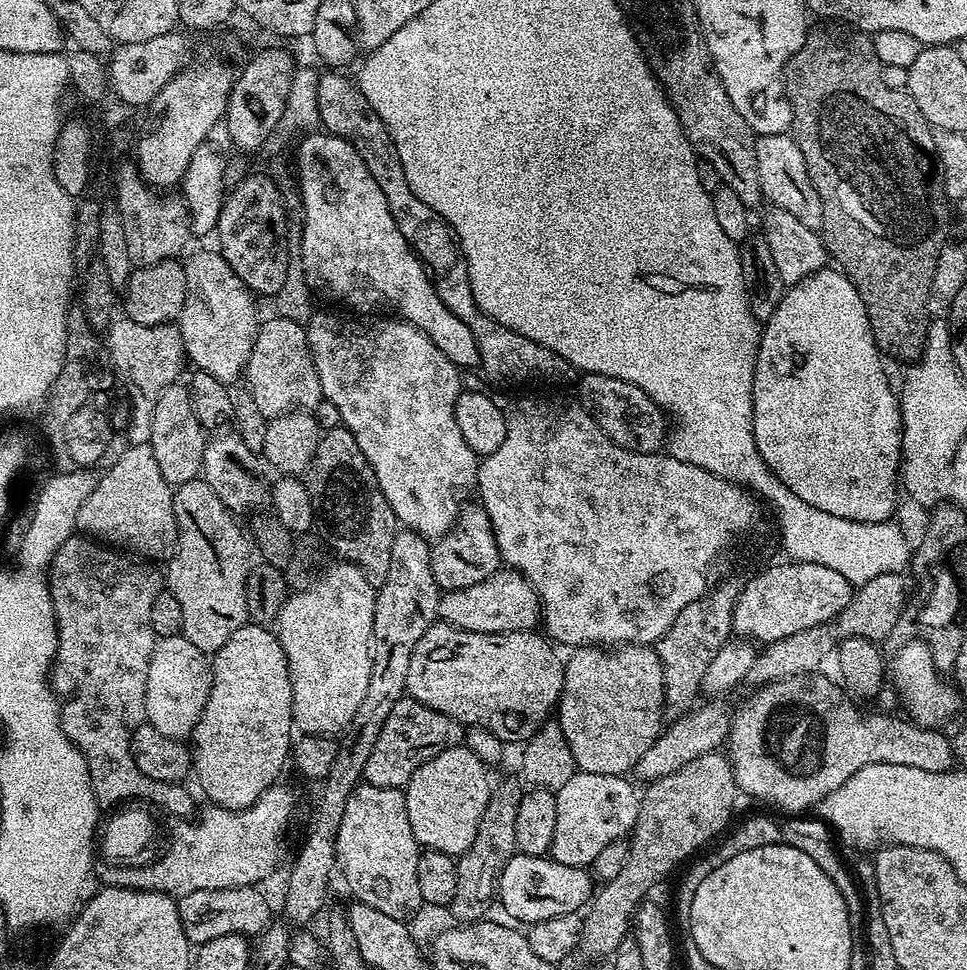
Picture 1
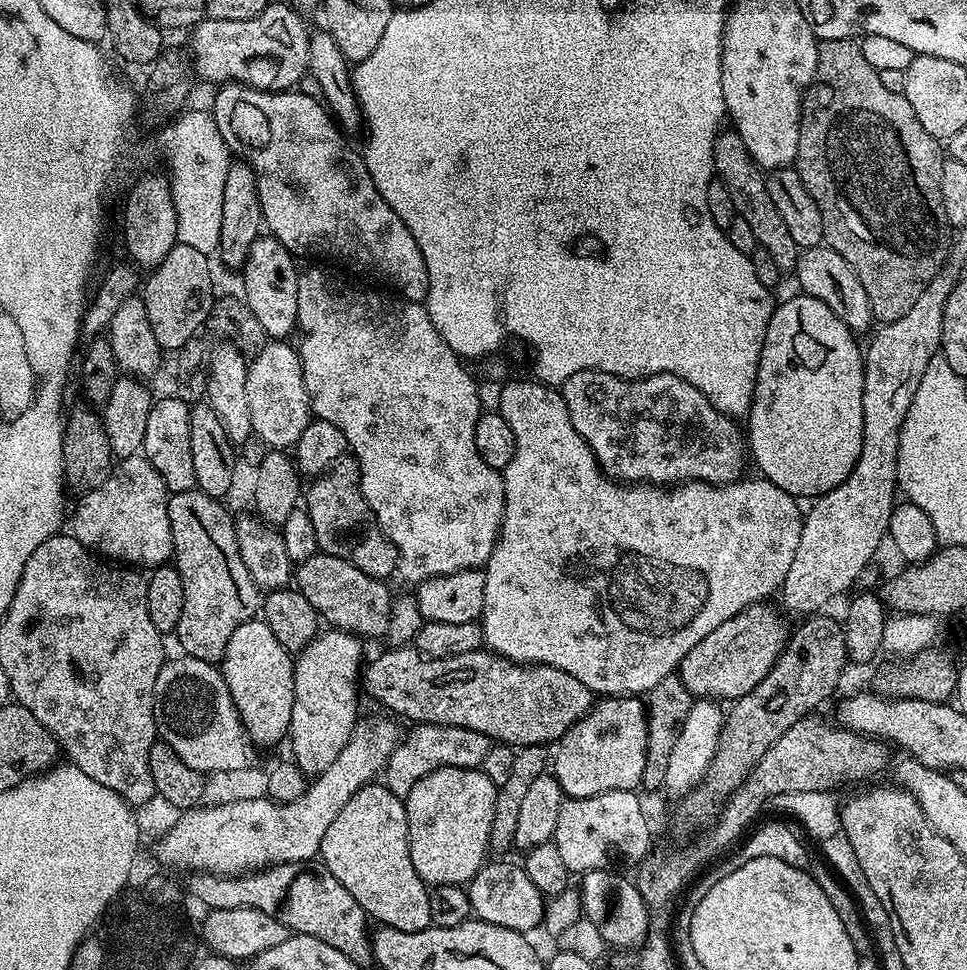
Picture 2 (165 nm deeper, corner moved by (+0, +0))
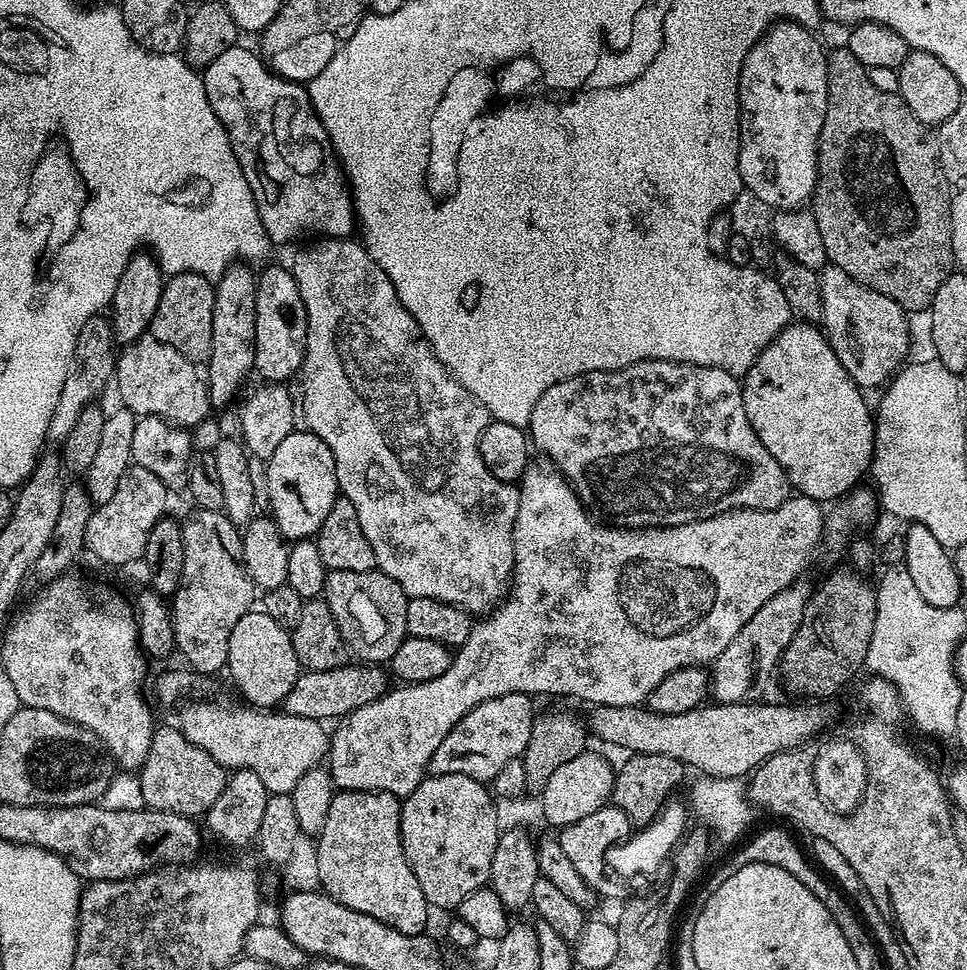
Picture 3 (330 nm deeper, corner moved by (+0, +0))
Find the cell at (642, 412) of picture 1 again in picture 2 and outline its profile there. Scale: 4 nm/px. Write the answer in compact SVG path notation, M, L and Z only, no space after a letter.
M578 370L578 374L566 378L562 391L574 430L582 434L600 468L617 482L671 486L705 477L710 484L730 484L741 479L744 456L746 460L746 436L741 425L739 428L733 417L710 407L702 390L674 374L659 372L639 380L624 380L598 370Z

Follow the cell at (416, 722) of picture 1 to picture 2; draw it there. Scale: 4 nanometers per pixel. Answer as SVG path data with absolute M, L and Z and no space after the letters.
M416 724L409 728L412 729L403 733L394 754L388 756L382 773L384 787L401 798L407 798L422 777L439 768L480 768L493 745L486 734L462 726Z

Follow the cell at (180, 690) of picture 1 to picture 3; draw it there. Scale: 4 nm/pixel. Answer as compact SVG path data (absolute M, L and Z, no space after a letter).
M196 700L191 702L184 702L179 705L176 720L174 720L175 727L179 728L180 732L190 742L194 742L194 746L198 746L202 750L206 750L206 754L210 754L210 758L214 758L214 762L218 762L225 768L225 770L235 770L237 768L245 768L250 770L254 774L258 774L258 778L262 778L262 786L266 786L266 790L269 794L275 794L277 796L286 796L292 793L294 786L298 786L298 780L302 778L302 774L306 774L312 768L323 765L326 757L330 752L330 732L321 721L311 720L310 718L298 718L297 716L289 716L287 712L283 710L261 710L255 706L243 706L239 708L236 704L215 704L212 700Z

